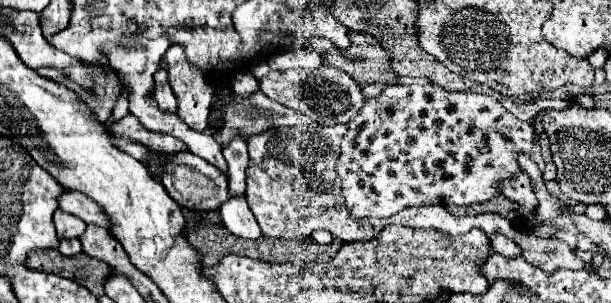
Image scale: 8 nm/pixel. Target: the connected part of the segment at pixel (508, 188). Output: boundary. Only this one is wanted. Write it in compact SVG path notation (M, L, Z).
M524 171L518 173L516 177L510 177L510 181L502 181L500 193L520 205L520 215L528 215L538 207L530 177Z

